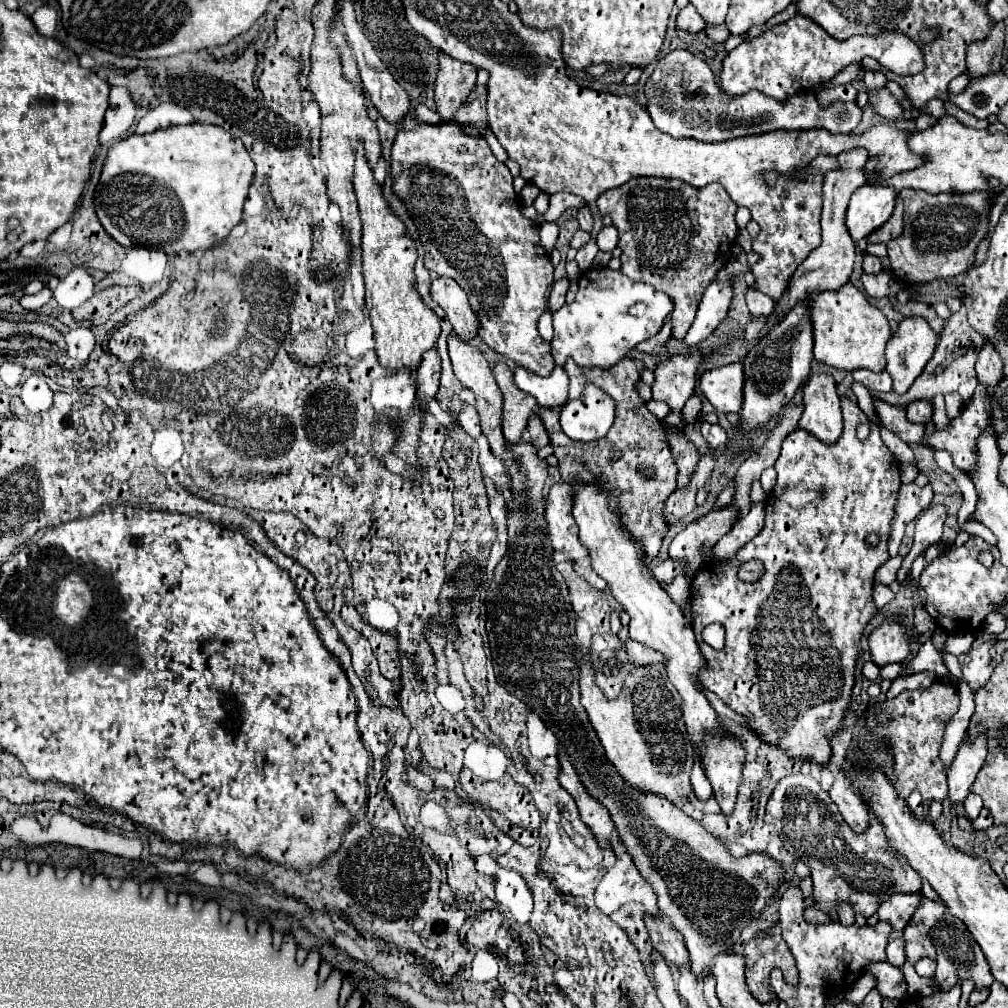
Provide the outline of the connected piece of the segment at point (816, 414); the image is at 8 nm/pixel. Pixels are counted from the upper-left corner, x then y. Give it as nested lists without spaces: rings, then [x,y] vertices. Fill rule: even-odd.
[[[812,374],[804,388],[804,412],[798,428],[810,432],[824,444],[834,444],[842,434],[842,412],[836,384],[830,374]]]

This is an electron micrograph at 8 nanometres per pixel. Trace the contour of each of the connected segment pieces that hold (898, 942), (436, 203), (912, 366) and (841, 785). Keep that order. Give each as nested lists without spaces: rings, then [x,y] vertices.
[[[898,937],[889,942],[886,947],[887,961],[894,966],[901,967],[905,962],[904,946],[903,937]]]
[[[454,122],[450,124],[438,124],[438,126],[432,126],[432,124],[418,124],[416,130],[400,130],[396,134],[396,140],[394,140],[394,146],[392,146],[392,178],[394,178],[394,192],[406,202],[416,226],[418,226],[418,232],[420,232],[420,242],[424,246],[424,266],[434,274],[434,276],[448,276],[448,278],[454,278],[460,288],[468,294],[468,300],[470,300],[470,306],[478,312],[478,318],[480,318],[480,330],[478,330],[478,336],[492,348],[496,350],[498,354],[510,358],[512,362],[516,362],[518,366],[538,374],[538,376],[548,376],[554,368],[554,360],[552,360],[552,354],[550,354],[550,344],[544,342],[538,334],[538,318],[542,316],[544,308],[546,308],[546,294],[552,286],[552,264],[550,264],[550,258],[548,258],[548,252],[542,248],[540,240],[538,240],[538,228],[540,224],[538,222],[532,222],[528,220],[524,214],[522,214],[522,202],[520,202],[520,196],[514,192],[514,186],[512,186],[512,174],[510,170],[506,168],[506,164],[498,162],[496,156],[492,154],[488,142],[482,138],[472,138],[472,136],[466,136],[462,132],[462,128]]]
[[[906,318],[886,346],[886,372],[894,382],[894,392],[904,394],[922,374],[936,350],[936,334],[924,318]]]
[[[842,770],[838,772],[834,786],[830,790],[830,798],[836,802],[844,822],[854,830],[854,832],[864,832],[870,824],[870,814],[866,808],[862,808],[862,800],[858,800],[858,794],[850,784],[846,784],[846,776],[842,776]]]

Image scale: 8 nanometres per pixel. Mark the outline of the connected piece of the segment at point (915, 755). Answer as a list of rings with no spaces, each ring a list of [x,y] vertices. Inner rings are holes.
[[[936,680],[928,688],[900,692],[890,706],[882,704],[880,708],[876,708],[878,714],[866,716],[866,728],[890,740],[890,748],[894,754],[894,768],[898,776],[894,780],[894,788],[902,798],[908,798],[912,790],[920,790],[924,800],[942,802],[948,796],[946,774],[938,758],[938,752],[944,740],[946,724],[958,712],[958,706],[960,706],[958,690],[952,684],[942,684],[940,680]]]

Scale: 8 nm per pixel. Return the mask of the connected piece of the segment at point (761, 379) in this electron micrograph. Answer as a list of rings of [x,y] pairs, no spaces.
[[[798,302],[774,328],[774,332],[768,332],[764,338],[760,338],[750,352],[744,358],[744,372],[746,372],[746,400],[742,404],[742,430],[750,432],[764,422],[768,422],[770,416],[778,414],[794,396],[794,392],[800,388],[802,380],[810,372],[812,364],[812,324],[810,324],[810,306],[808,302]]]

